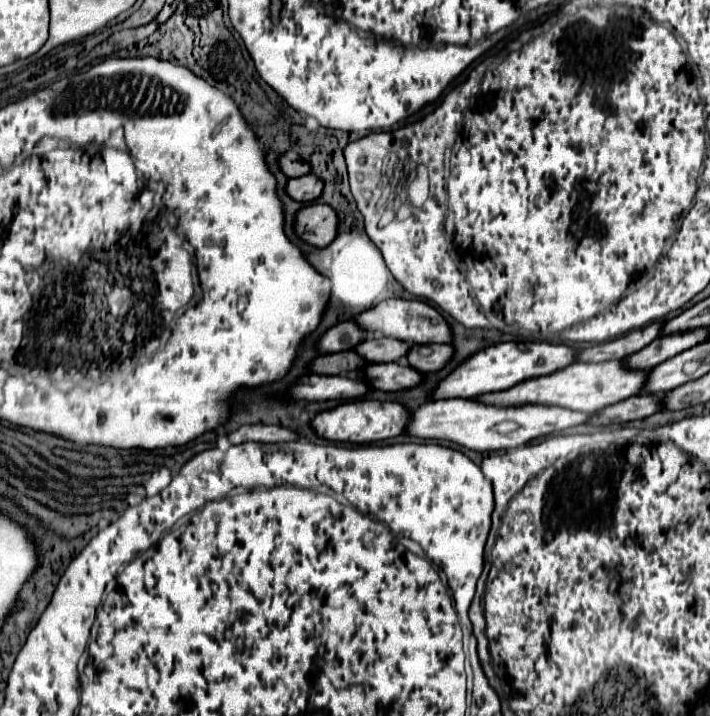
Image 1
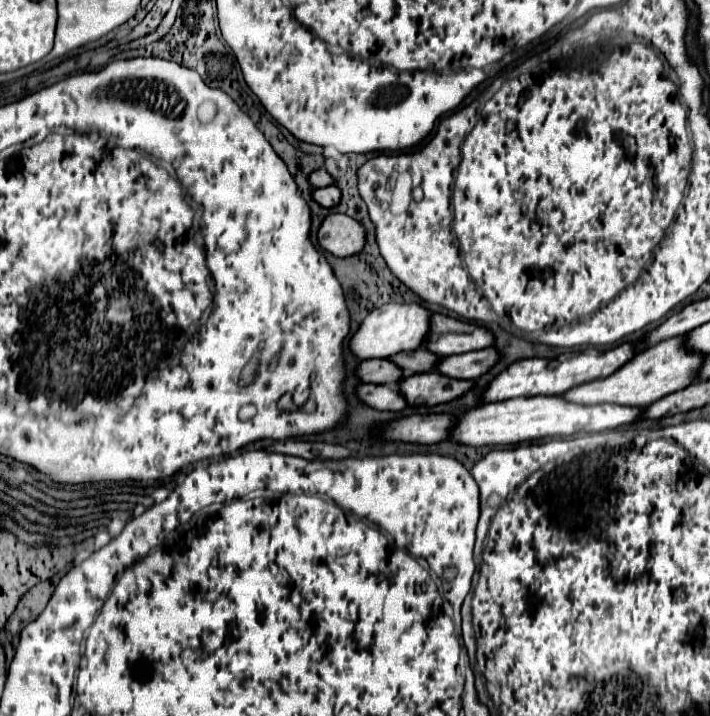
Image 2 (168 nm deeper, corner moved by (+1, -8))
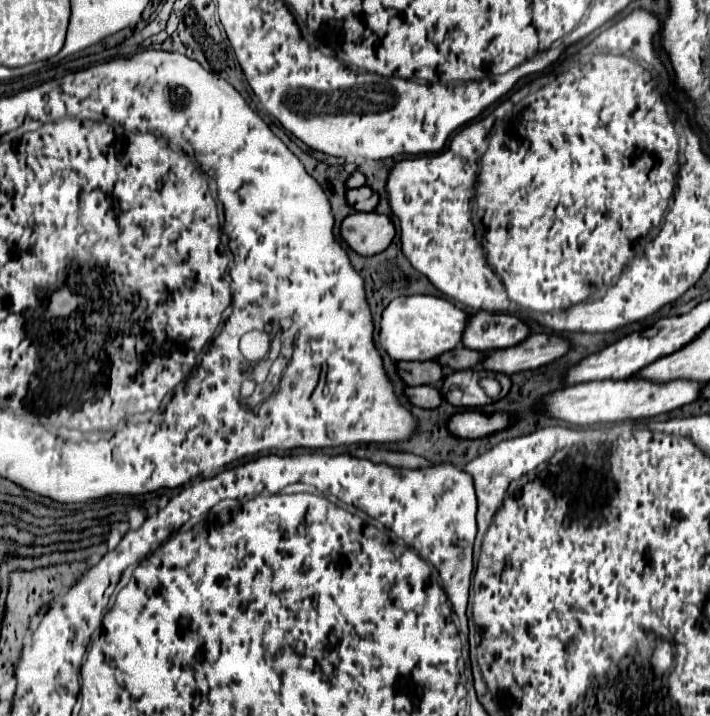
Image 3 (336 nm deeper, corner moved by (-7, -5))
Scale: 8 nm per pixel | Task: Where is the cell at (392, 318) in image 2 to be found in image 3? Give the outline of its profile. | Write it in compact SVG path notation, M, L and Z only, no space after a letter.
M400 296L384 308L378 340L392 360L434 360L442 352L448 352L460 344L466 320L468 314L444 298Z

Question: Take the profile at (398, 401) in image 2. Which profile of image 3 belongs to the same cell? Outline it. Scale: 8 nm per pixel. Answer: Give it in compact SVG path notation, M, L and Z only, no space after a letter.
M416 386L416 388L404 388L404 396L412 406L418 408L436 408L442 402L442 396L438 388L432 386Z

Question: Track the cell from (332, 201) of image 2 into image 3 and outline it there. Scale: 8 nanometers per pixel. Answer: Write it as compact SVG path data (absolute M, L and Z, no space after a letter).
M368 186L346 190L346 202L358 212L372 212L378 204L378 194L372 192Z

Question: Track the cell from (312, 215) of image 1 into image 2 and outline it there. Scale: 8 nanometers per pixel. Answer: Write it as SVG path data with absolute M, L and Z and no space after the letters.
M328 215L318 231L318 243L336 257L358 255L366 245L364 225L348 215Z

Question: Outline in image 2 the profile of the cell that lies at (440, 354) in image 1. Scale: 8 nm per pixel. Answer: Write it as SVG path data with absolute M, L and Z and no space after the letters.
M488 347L488 349L464 353L464 355L444 357L440 359L436 369L454 379L478 379L484 373L488 373L498 361L500 361L498 349Z

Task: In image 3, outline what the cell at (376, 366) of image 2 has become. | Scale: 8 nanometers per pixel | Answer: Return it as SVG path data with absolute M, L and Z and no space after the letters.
M430 360L430 362L398 362L398 366L402 368L400 378L408 386L420 386L420 384L438 386L444 378L442 366L436 364L434 360Z

